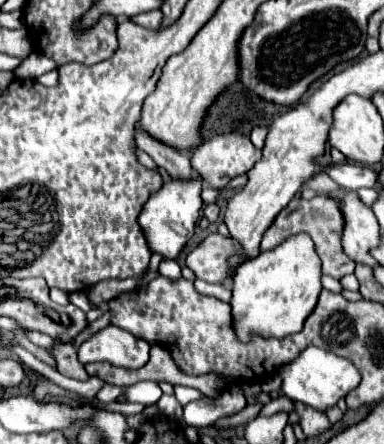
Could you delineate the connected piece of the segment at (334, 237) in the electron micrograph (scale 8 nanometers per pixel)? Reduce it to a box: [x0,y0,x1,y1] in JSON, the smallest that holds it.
[260,194,350,278]

